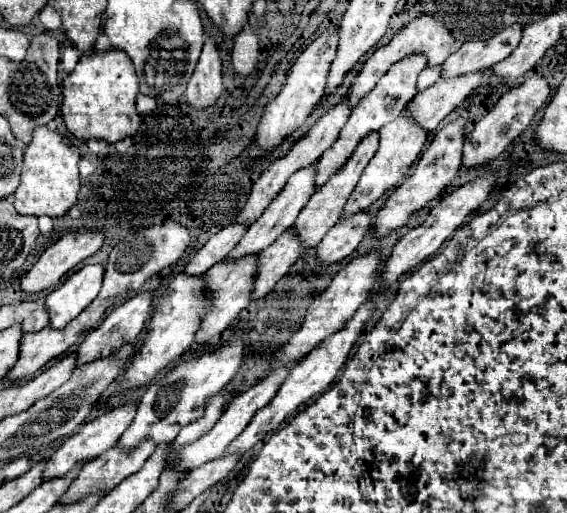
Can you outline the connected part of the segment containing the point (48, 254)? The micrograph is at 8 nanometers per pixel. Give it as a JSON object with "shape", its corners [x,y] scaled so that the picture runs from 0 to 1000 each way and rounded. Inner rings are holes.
{"shape":[[[173,450],[116,454],[106,470],[85,481],[67,505],[67,513],[56,520],[56,528],[39,540],[39,567],[71,571],[99,559],[120,528],[127,528],[148,505],[166,497],[180,478],[183,458]]]}

